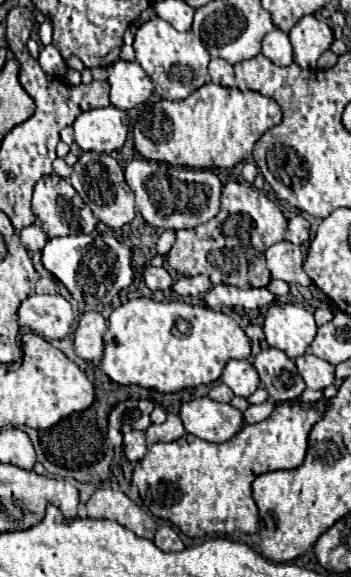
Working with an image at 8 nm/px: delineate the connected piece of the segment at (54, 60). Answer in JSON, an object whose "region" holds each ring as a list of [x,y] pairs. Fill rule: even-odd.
{"region":[[[53,44],[41,48],[39,64],[41,64],[41,68],[43,68],[47,74],[51,74],[51,76],[63,78],[63,76],[67,74],[67,64],[65,64],[65,60],[61,58],[59,50],[57,50]]]}

